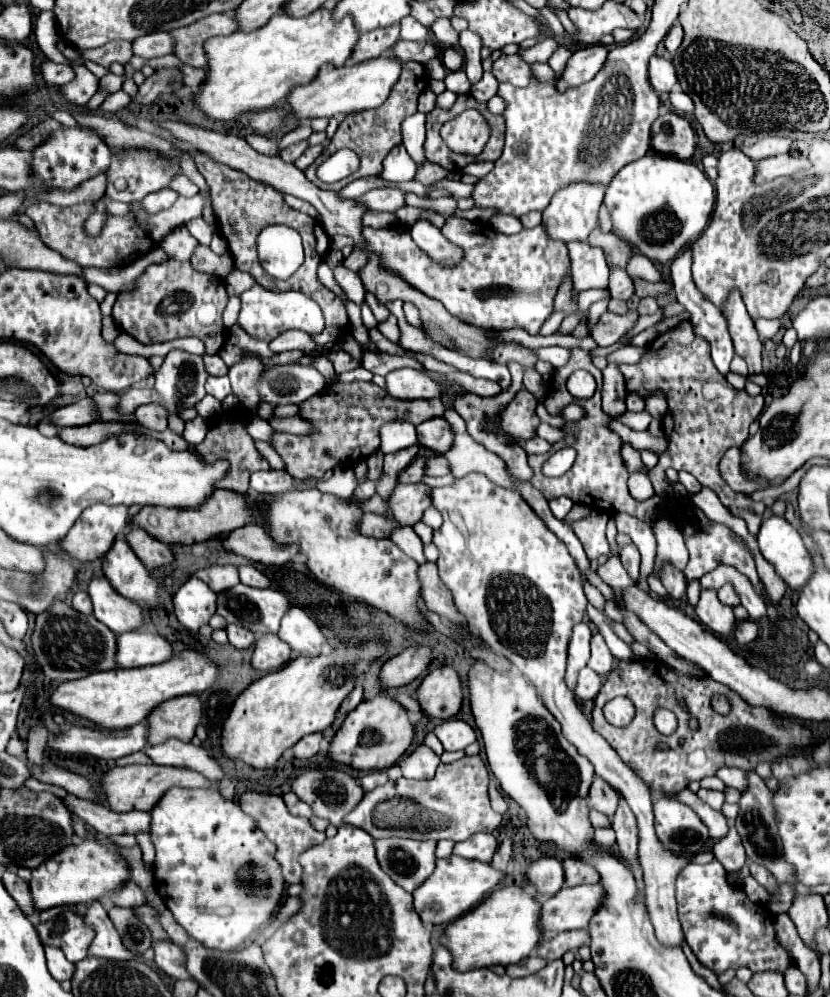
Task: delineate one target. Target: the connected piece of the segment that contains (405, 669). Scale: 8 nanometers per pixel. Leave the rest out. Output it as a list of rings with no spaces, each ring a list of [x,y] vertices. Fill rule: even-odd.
[[[410,646],[402,654],[390,658],[380,672],[380,682],[388,688],[398,688],[416,680],[430,664],[432,648],[430,646]]]

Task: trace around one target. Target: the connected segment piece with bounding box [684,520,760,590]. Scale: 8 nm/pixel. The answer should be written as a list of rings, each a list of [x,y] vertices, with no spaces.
[[[690,522],[692,526],[696,526],[696,534],[694,536],[684,536],[684,542],[686,542],[686,548],[690,552],[690,560],[688,560],[688,566],[684,568],[684,576],[688,582],[692,580],[700,580],[706,572],[718,568],[720,564],[728,564],[728,566],[734,566],[736,570],[740,570],[742,574],[748,576],[750,584],[758,590],[760,588],[760,580],[758,580],[758,574],[756,574],[756,566],[754,566],[754,558],[752,554],[748,552],[748,548],[734,538],[734,532],[732,528],[728,528],[726,524],[720,524],[720,522],[712,522],[708,526],[698,526],[694,522]]]

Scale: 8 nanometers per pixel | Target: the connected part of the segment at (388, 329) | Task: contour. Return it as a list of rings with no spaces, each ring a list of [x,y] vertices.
[[[390,315],[387,319],[379,323],[377,329],[390,341],[399,345],[400,330],[397,324],[397,319],[394,315]]]

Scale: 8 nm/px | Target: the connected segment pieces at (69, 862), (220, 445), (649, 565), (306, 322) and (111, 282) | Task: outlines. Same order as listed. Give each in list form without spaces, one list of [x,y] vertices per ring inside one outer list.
[[[88,838],[80,844],[64,848],[60,854],[42,862],[42,866],[32,870],[30,894],[36,910],[46,910],[54,906],[88,904],[116,892],[128,878],[128,864],[120,856],[118,848],[110,850],[102,840]]]
[[[220,422],[216,426],[212,426],[204,438],[204,442],[200,442],[196,446],[196,452],[202,456],[204,462],[212,464],[216,460],[228,460],[230,468],[228,474],[224,476],[222,482],[218,482],[218,488],[226,488],[226,490],[234,490],[234,492],[246,492],[248,490],[248,480],[250,474],[256,470],[268,470],[268,462],[266,458],[256,450],[256,444],[252,440],[252,436],[246,432],[246,424],[242,422]]]
[[[622,512],[614,514],[614,522],[618,524],[618,532],[630,536],[632,542],[640,550],[641,564],[637,587],[648,593],[650,588],[647,578],[653,571],[657,548],[652,526],[648,522],[642,522],[642,520],[638,520],[634,516],[628,516],[628,514],[622,514]]]
[[[254,284],[250,290],[240,294],[240,300],[242,300],[242,310],[238,316],[238,324],[252,338],[270,342],[280,332],[290,330],[290,328],[298,328],[308,334],[318,334],[324,330],[324,318],[322,318],[320,306],[312,298],[308,298],[300,292],[270,292],[270,290],[264,290],[262,286]]]
[[[156,248],[154,252],[148,252],[144,254],[142,258],[138,258],[134,264],[130,266],[124,266],[124,268],[118,268],[118,270],[102,270],[102,268],[82,268],[82,276],[86,282],[94,282],[94,284],[100,284],[104,290],[108,292],[122,292],[126,290],[134,278],[150,264],[158,264],[158,262],[164,262],[168,260],[168,256],[164,254],[164,250]]]

